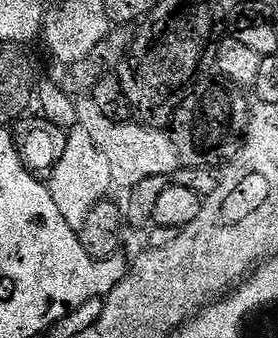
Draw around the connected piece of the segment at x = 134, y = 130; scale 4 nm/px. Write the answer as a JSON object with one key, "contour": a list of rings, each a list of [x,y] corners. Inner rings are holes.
{"contour":[[[80,98],[75,103],[79,127],[84,128],[90,138],[94,138],[98,150],[110,166],[112,183],[117,189],[131,190],[138,186],[138,182],[146,182],[146,178],[171,177],[172,171],[181,167],[182,157],[176,152],[167,131],[140,122],[121,122],[106,118],[106,114],[102,114],[102,110],[94,106],[91,98]]]}

